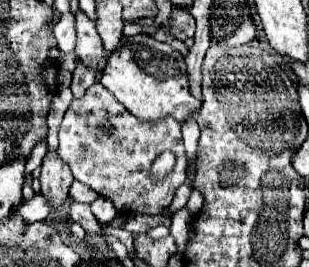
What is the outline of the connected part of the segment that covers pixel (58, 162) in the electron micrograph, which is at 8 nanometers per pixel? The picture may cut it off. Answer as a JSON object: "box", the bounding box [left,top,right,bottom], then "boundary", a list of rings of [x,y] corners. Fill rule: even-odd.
{"box":[40,153,74,209],"boundary":[[[48,153],[42,163],[42,175],[40,175],[40,193],[48,199],[52,209],[58,209],[68,199],[68,189],[72,185],[74,177],[68,169],[68,165],[58,157],[58,153]]]}

